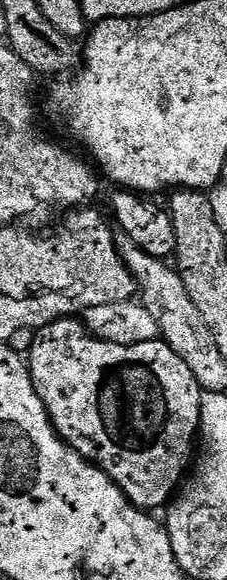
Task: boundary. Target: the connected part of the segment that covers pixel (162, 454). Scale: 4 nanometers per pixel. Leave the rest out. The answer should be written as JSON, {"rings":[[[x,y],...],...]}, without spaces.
{"rings":[[[76,317],[60,318],[36,331],[27,365],[51,424],[72,450],[107,472],[133,506],[157,512],[160,506],[170,505],[195,458],[203,391],[195,376],[191,376],[191,368],[179,360],[166,342],[158,340],[130,346],[104,342],[86,330],[84,321]]]}

